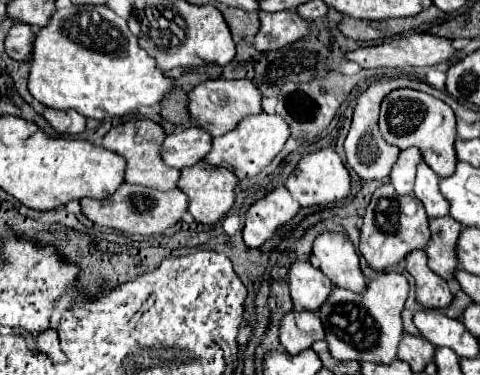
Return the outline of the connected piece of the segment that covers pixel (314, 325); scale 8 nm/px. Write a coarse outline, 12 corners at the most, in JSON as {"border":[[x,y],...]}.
{"border":[[291,310],[279,342],[289,354],[325,338],[317,312]]}

